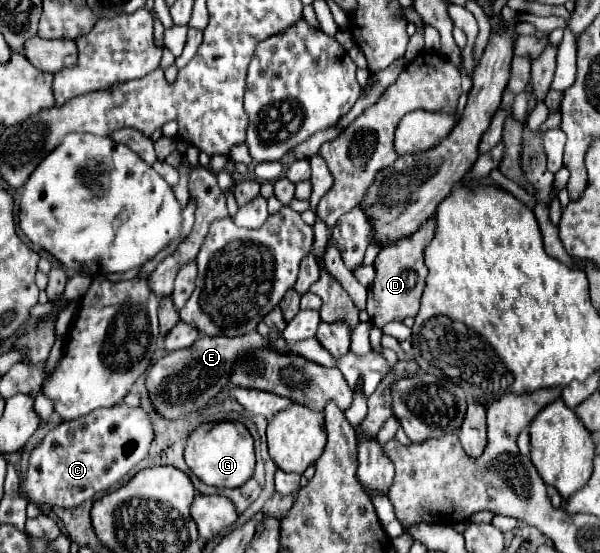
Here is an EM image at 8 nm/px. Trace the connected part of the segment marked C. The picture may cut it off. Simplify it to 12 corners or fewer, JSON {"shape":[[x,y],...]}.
{"shape":[[141,408],[61,422],[29,454],[19,496],[79,506],[153,442]]}

